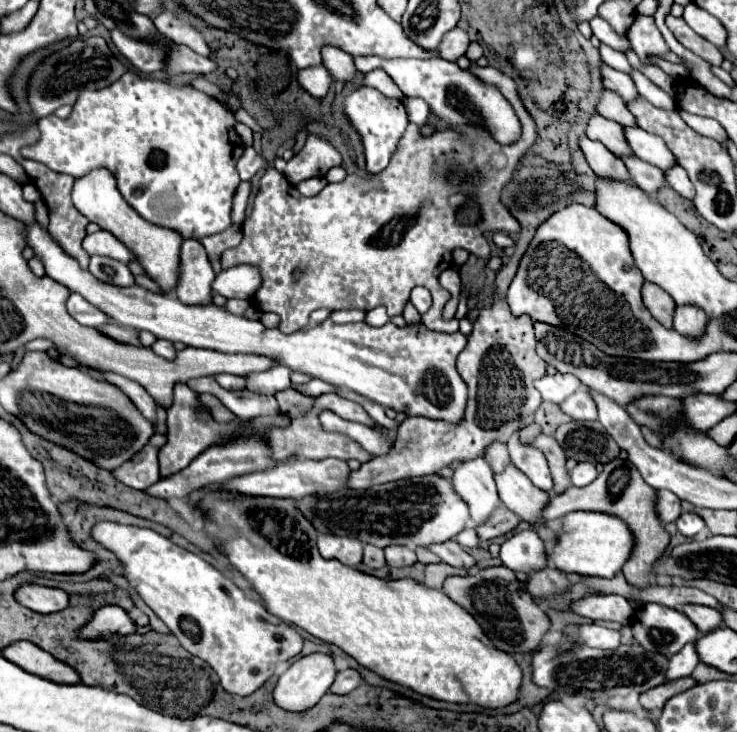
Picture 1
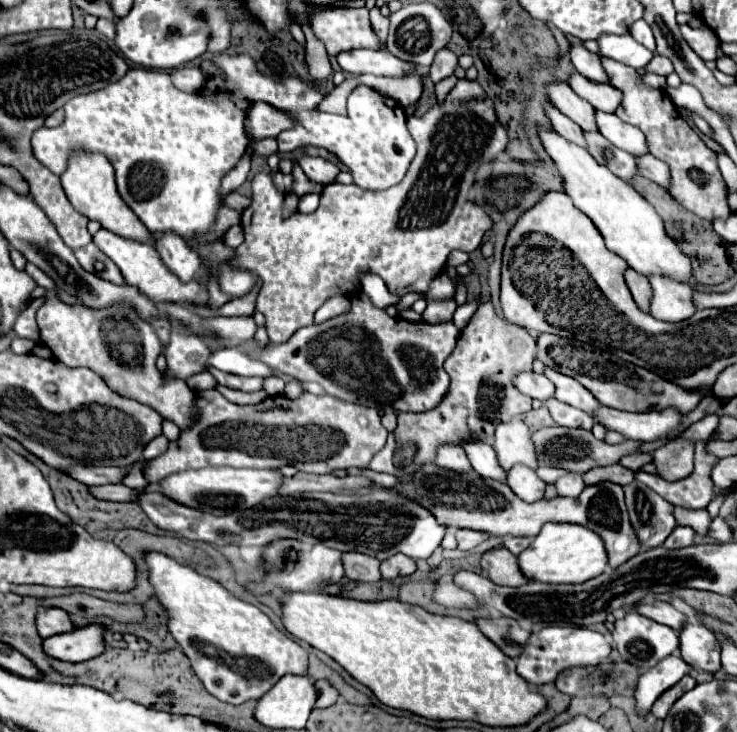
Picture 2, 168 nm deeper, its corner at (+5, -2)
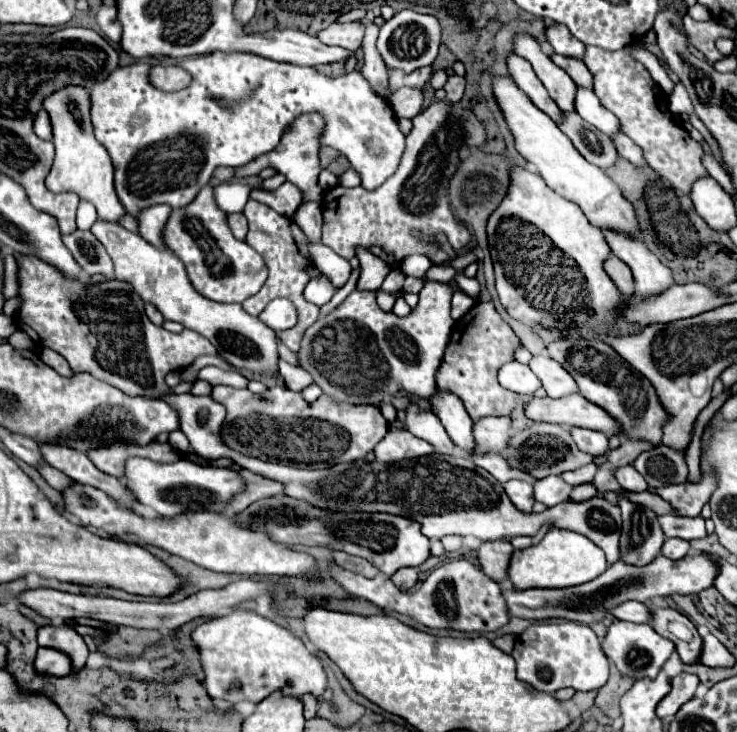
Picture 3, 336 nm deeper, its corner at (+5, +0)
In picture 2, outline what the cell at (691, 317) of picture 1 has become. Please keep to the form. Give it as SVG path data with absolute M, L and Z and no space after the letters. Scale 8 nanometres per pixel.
M663 275L649 277L653 297L649 313L659 321L685 321L697 309L691 301L693 289L687 283L675 283L673 279L663 279Z

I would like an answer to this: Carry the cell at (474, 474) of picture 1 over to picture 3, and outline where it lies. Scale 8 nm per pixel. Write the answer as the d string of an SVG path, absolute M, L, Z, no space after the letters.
M409 405L407 409L407 425L409 431L415 433L415 437L425 439L435 447L437 453L453 453L455 445L449 439L447 431L443 429L439 417L427 409L421 409L417 405Z

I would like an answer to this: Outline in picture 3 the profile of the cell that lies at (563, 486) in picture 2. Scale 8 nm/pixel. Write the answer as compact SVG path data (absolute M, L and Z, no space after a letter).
M549 475L535 483L535 499L541 501L545 507L553 507L557 503L567 501L571 497L571 491L573 485L565 483L559 475Z

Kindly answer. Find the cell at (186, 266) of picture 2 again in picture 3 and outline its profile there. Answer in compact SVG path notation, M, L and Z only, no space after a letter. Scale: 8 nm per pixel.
M155 205L151 209L145 209L137 219L139 221L139 235L157 249L169 249L163 243L163 231L169 221L169 215L171 215L169 205Z

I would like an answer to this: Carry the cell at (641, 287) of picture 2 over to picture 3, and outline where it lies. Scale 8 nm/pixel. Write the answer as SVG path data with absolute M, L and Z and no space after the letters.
M615 255L605 261L605 271L613 277L613 283L617 285L619 291L623 291L625 295L635 293L635 279L633 279L631 269L623 261L619 261Z

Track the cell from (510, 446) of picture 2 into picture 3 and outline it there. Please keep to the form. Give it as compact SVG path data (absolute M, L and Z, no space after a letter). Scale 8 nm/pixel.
M483 417L475 423L475 441L481 453L503 453L511 441L511 417Z

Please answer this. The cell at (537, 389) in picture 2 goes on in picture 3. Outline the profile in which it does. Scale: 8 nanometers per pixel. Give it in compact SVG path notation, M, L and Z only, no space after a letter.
M519 361L505 363L499 369L499 383L505 389L511 389L519 395L533 395L541 387L539 377L527 365L523 365Z

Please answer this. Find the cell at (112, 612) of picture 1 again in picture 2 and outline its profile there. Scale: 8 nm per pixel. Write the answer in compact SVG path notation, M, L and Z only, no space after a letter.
M87 625L87 627L75 629L71 633L47 637L43 641L43 651L59 661L81 663L81 661L93 659L105 651L103 635L105 635L103 627Z

